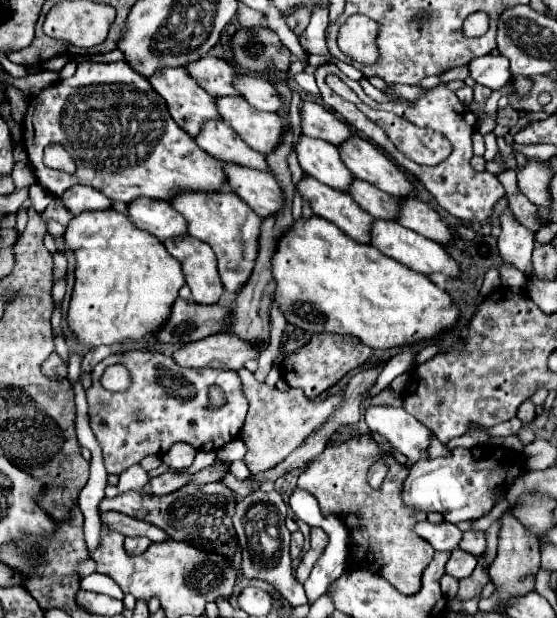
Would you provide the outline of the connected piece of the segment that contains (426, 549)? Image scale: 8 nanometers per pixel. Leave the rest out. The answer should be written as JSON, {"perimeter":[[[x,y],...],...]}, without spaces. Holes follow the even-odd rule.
{"perimeter":[[[363,435],[347,439],[335,447],[325,447],[309,461],[305,471],[299,475],[297,485],[313,493],[323,515],[333,513],[343,517],[351,539],[357,543],[357,547],[349,551],[351,569],[365,567],[375,571],[383,575],[399,593],[415,595],[421,589],[421,573],[433,559],[435,549],[425,539],[415,535],[413,521],[433,519],[433,523],[437,523],[437,515],[417,515],[413,507],[405,507],[405,503],[401,503],[401,483],[405,481],[405,475],[409,475],[407,467],[401,467],[391,455],[379,457],[375,441]],[[377,461],[389,465],[389,473],[381,489],[373,489],[367,483],[367,471]],[[353,521],[359,527],[353,527]]]}

